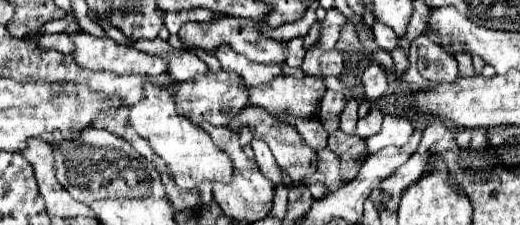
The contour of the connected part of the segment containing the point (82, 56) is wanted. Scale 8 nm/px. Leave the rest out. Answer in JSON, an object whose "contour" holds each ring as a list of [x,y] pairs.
{"contour":[[[74,33],[70,37],[76,43],[76,51],[72,53],[76,63],[90,71],[112,71],[118,75],[160,75],[168,71],[168,61],[164,57],[152,57],[134,47],[118,45],[114,39],[100,39],[90,33]]]}

